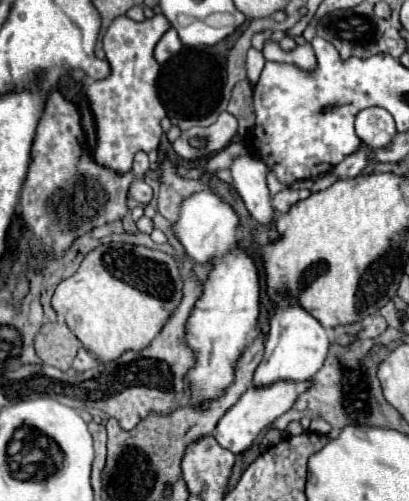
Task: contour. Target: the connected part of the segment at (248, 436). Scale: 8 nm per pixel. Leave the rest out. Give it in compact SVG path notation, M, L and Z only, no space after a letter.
M278 380L278 384L270 384L270 388L254 388L254 386L250 386L240 396L240 400L218 422L218 426L216 426L218 444L232 450L234 454L244 452L246 448L250 448L250 444L256 440L256 436L262 430L266 430L276 418L280 418L284 412L288 412L294 406L298 396L302 392L306 392L306 388L310 388L310 384L314 384L314 380L302 380L302 382Z

